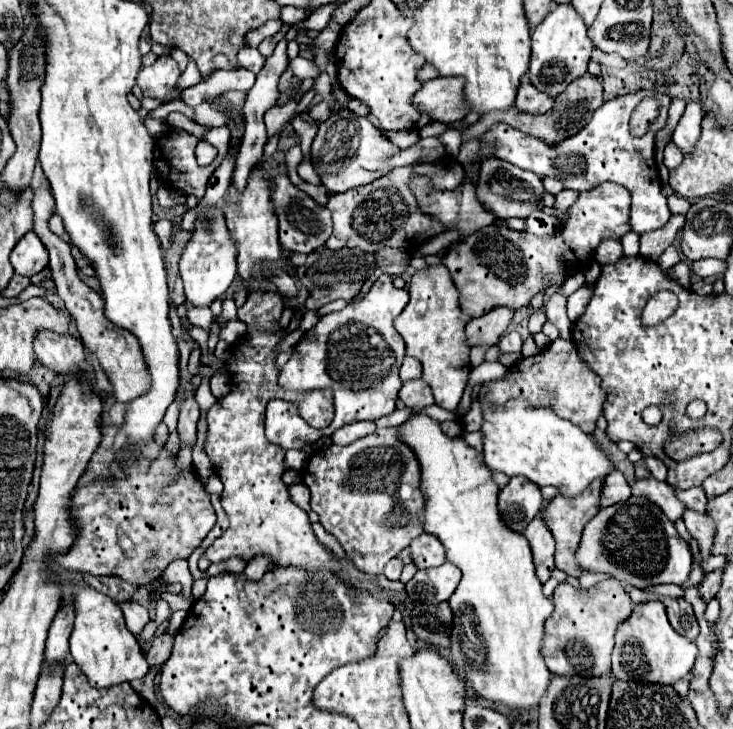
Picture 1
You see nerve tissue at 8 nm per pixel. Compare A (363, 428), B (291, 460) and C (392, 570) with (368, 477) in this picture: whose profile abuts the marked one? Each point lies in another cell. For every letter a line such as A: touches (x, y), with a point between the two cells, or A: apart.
A: touches (355, 439)
B: touches (306, 463)
C: touches (386, 563)

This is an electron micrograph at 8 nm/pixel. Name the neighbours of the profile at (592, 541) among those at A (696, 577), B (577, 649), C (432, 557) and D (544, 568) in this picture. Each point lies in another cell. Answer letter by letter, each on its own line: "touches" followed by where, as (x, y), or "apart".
A: touches (689, 573)
B: touches (619, 580)
C: apart
D: apart

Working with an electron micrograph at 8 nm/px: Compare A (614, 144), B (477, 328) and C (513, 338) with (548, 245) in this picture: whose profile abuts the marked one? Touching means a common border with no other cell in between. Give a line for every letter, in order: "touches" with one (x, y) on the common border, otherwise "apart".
A: touches (620, 185)
B: touches (493, 309)
C: apart

